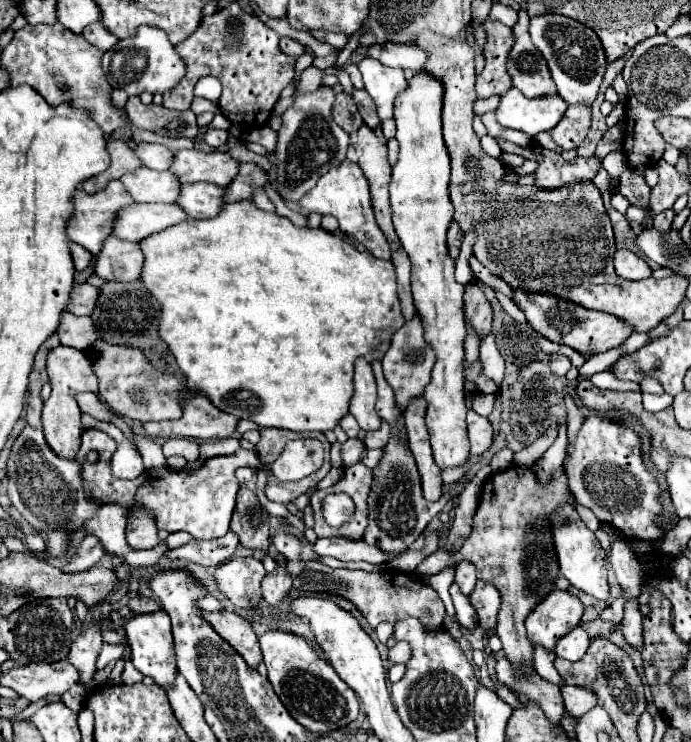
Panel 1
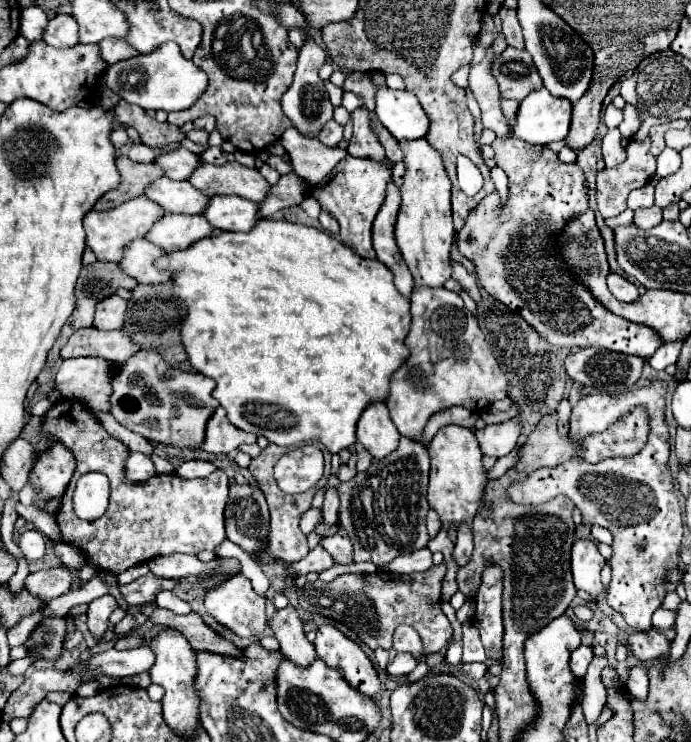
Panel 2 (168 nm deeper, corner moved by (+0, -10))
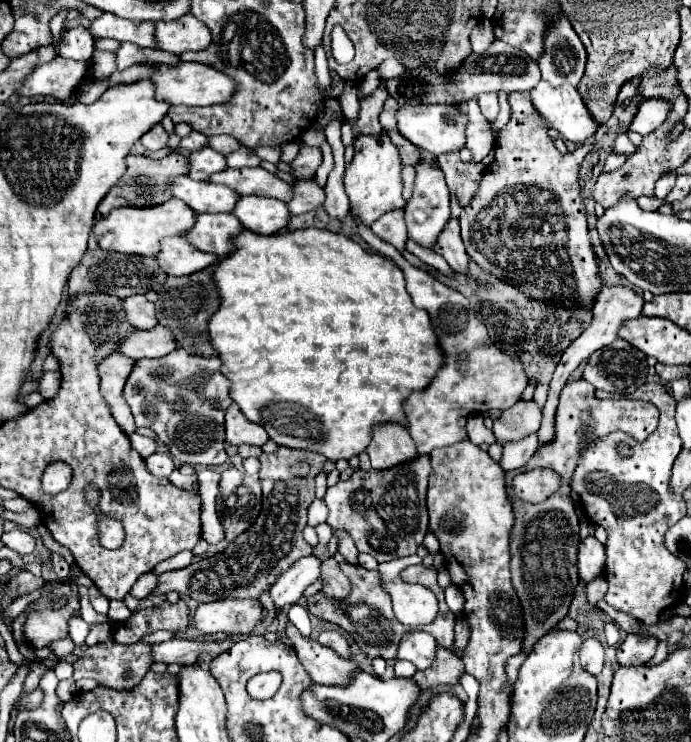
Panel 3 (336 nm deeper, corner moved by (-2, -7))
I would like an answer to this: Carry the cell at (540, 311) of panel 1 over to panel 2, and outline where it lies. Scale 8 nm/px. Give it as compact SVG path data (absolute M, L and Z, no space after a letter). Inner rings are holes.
M502 99L502 111L510 133L492 143L494 161L508 175L508 199L500 207L500 195L486 195L468 215L458 233L458 249L476 267L478 283L500 303L518 311L548 343L556 347L600 347L608 351L652 357L664 345L660 335L648 325L632 323L610 313L592 299L588 287L578 283L568 265L558 257L556 237L568 219L588 209L586 179L582 169L562 163L554 151L530 145L512 135L518 101Z

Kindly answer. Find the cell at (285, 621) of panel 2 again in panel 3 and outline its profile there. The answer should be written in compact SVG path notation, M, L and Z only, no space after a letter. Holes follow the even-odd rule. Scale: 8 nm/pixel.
M292 622L286 624L284 630L288 642L298 654L300 664L310 674L314 682L320 684L346 684L348 676L358 670L358 664L354 660L342 660L338 658L330 648L322 646L318 640L312 640L310 636L304 636Z

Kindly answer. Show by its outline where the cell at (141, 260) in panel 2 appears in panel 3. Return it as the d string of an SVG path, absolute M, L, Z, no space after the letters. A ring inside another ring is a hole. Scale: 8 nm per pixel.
M170 236L160 242L160 252L156 254L156 260L168 276L188 276L210 266L216 256L190 248L190 244L182 240L182 236Z

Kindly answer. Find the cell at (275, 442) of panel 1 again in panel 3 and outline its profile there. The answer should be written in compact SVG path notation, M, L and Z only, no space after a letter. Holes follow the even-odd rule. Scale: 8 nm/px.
M280 446L272 454L262 454L260 484L262 484L264 500L262 500L262 512L258 520L254 522L254 528L238 536L236 542L232 542L224 552L212 558L198 560L182 570L160 574L158 584L152 590L152 596L168 594L174 590L178 594L186 594L194 598L196 602L214 602L224 598L258 598L266 588L274 584L274 580L286 568L290 568L298 558L308 556L312 552L312 546L304 540L302 530L306 526L306 510L316 498L314 486L306 490L274 490L278 482L292 480L288 468L294 460L300 460L300 458L312 458L312 478L316 478L322 472L326 462L322 454L316 454L316 452L302 454L302 450L292 450L286 446Z

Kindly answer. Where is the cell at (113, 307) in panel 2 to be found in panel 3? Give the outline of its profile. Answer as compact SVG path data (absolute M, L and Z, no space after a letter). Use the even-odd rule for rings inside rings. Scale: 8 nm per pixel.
M134 294L122 300L122 312L126 322L138 326L138 328L154 328L156 326L156 314L154 314L154 304L148 302L144 296Z

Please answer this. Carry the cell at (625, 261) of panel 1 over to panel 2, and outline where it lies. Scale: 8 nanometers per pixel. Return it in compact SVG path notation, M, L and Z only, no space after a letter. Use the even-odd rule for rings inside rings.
M610 273L610 275L608 275L608 287L610 287L612 295L614 295L618 301L634 303L634 301L638 299L638 287L632 285L624 275Z

